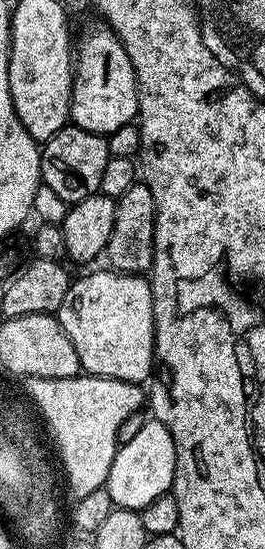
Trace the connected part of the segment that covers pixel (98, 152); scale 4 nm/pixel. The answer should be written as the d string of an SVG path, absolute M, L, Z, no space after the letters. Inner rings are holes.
M68 124L56 136L49 138L41 147L42 182L52 192L60 195L60 200L68 204L83 202L100 191L100 176L104 176L104 164L110 159L110 149L106 138L93 134L84 128Z

